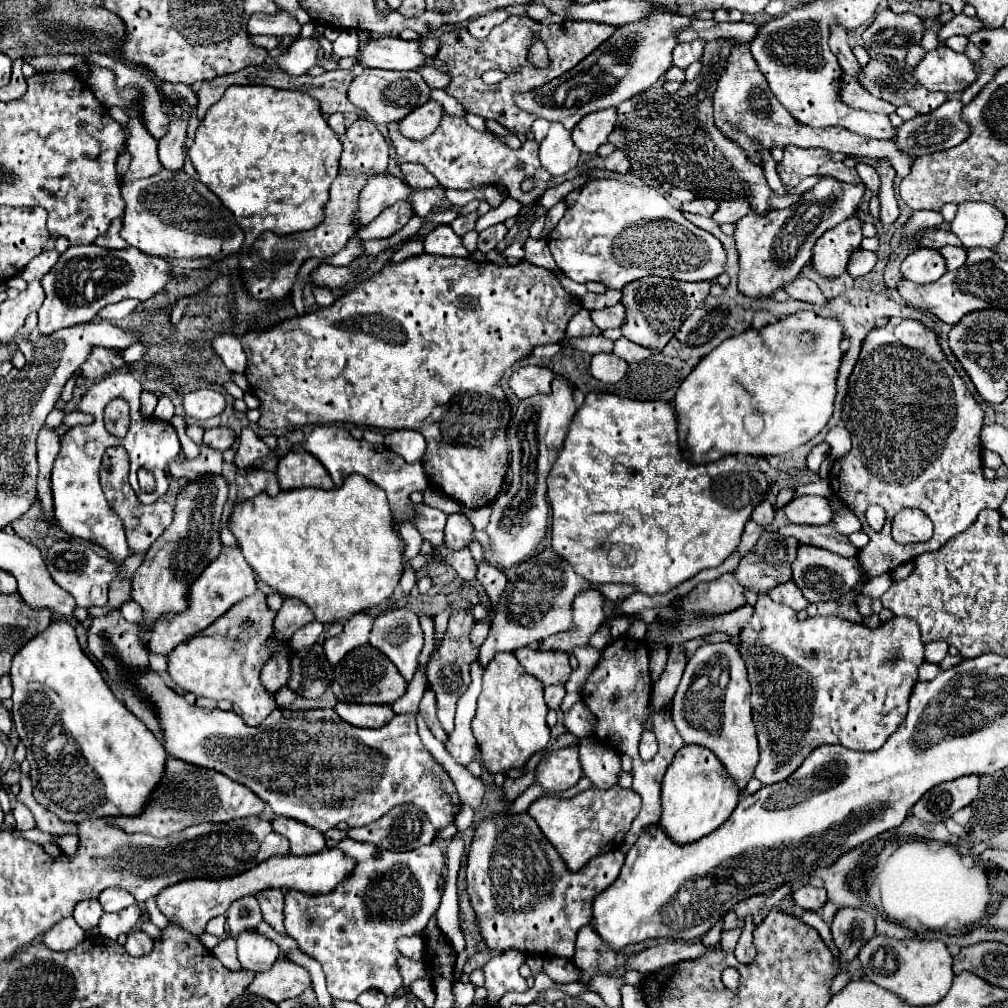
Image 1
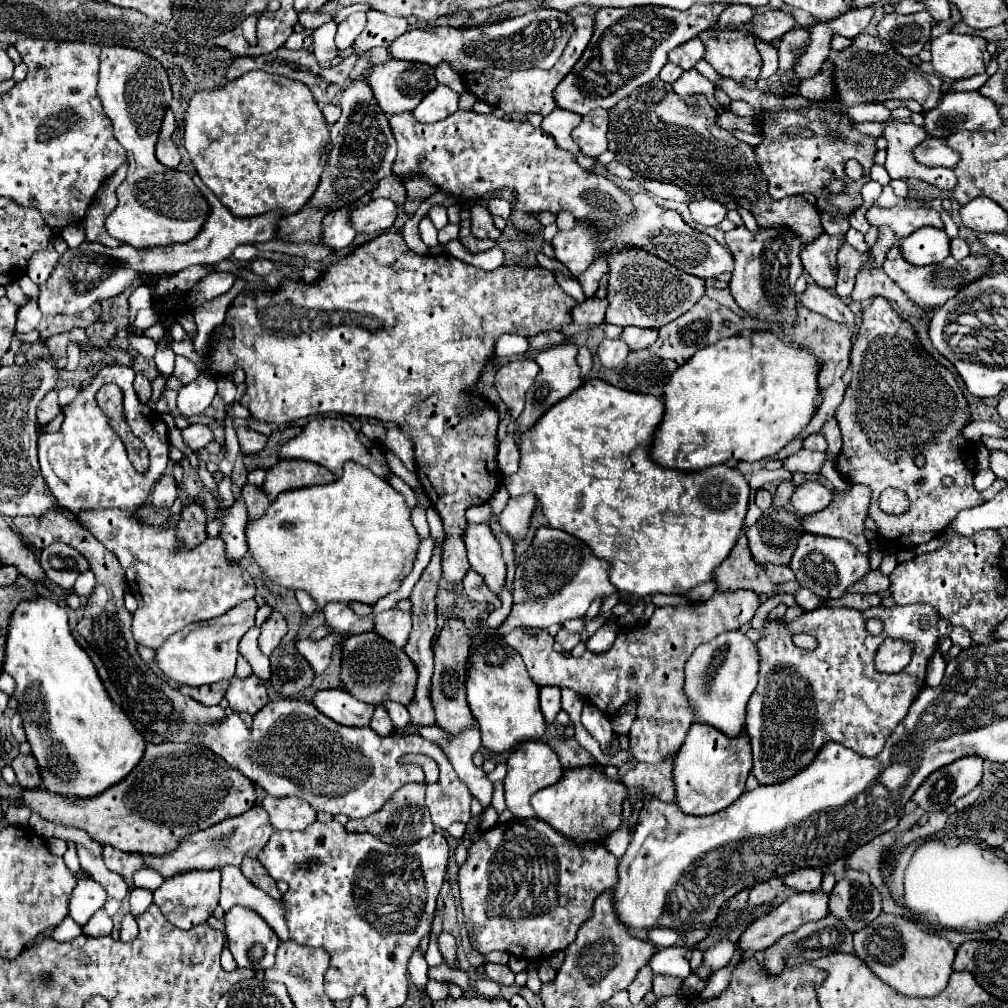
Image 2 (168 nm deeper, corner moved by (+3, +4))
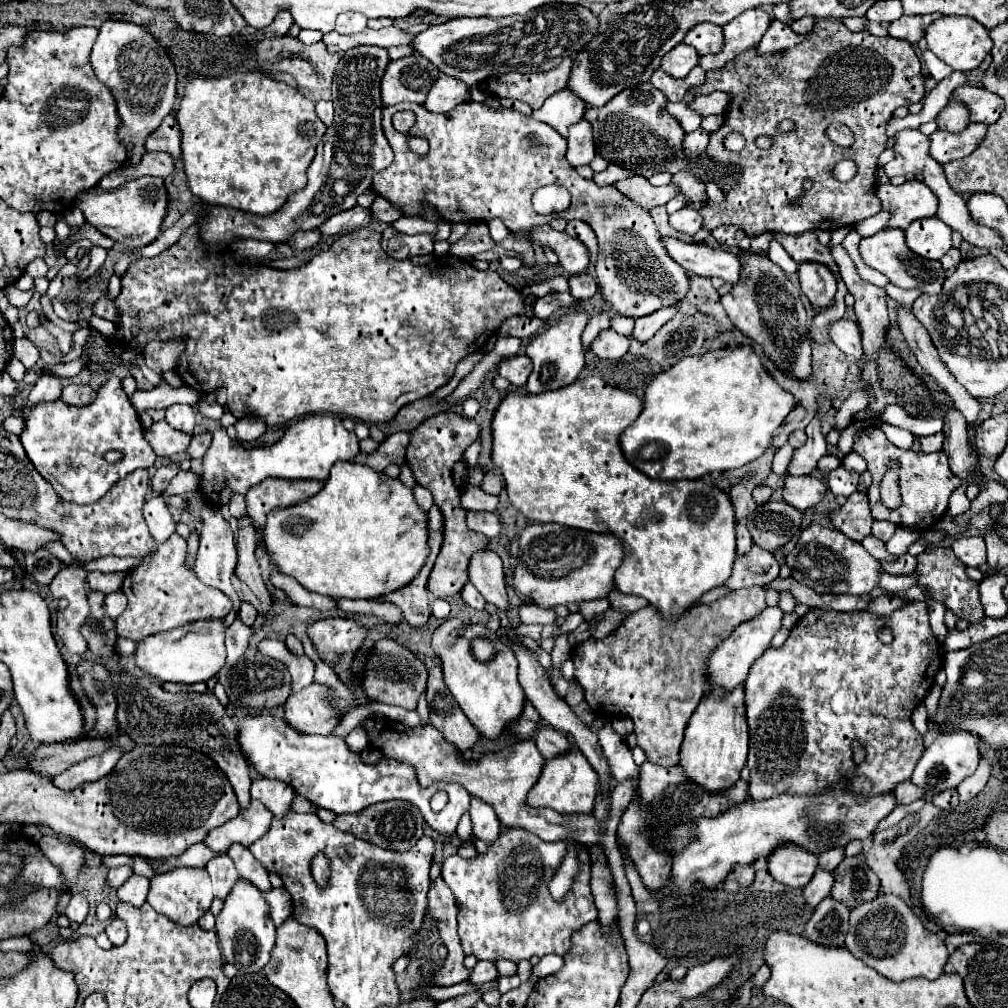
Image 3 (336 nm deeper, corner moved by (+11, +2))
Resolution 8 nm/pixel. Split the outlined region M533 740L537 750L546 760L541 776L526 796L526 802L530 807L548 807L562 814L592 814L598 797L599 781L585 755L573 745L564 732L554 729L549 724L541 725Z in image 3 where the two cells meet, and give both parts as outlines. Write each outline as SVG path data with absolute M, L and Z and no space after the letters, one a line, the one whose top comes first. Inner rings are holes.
M549 724L541 725L533 740L537 750L546 760L570 751L573 746L571 739L568 739L564 732L554 729Z
M573 745L570 751L545 760L541 776L529 790L526 802L530 807L548 807L562 814L592 814L598 797L598 786L599 781L592 765L589 765L587 758L578 747Z

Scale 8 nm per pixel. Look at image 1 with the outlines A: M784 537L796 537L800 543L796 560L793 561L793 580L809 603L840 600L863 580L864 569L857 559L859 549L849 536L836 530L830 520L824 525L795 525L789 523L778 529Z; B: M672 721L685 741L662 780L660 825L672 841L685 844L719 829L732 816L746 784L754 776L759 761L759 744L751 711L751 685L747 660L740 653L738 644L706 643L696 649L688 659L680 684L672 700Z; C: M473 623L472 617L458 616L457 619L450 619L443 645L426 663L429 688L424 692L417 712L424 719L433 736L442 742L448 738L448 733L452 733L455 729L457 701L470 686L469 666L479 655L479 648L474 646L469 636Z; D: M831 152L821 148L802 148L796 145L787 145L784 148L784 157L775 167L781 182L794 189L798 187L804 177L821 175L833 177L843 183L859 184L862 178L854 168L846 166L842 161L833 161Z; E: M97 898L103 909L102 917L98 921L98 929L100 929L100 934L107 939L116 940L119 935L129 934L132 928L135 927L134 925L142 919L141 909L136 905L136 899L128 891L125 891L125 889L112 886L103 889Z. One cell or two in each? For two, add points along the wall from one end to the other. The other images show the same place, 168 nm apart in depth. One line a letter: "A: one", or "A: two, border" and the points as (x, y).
A: two, border (800, 544), (820, 546), (846, 557), (856, 556)
B: two, border (685, 744), (697, 743), (707, 747), (719, 759), (727, 774), (742, 790)
C: two, border (429, 688), (434, 694), (437, 720), (440, 727), (447, 734)
D: one
E: two, border (135, 904), (119, 911), (103, 914)

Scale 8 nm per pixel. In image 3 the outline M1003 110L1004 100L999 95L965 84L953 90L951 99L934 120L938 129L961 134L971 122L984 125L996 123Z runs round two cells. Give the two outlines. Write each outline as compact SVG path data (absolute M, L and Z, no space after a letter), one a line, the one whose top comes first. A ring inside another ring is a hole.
M967 84L954 89L951 99L961 101L968 108L972 122L984 125L996 123L1004 110L1004 100L999 95Z
M952 99L947 101L945 107L939 111L934 120L938 129L959 134L965 131L965 128L972 122L968 108L961 101Z

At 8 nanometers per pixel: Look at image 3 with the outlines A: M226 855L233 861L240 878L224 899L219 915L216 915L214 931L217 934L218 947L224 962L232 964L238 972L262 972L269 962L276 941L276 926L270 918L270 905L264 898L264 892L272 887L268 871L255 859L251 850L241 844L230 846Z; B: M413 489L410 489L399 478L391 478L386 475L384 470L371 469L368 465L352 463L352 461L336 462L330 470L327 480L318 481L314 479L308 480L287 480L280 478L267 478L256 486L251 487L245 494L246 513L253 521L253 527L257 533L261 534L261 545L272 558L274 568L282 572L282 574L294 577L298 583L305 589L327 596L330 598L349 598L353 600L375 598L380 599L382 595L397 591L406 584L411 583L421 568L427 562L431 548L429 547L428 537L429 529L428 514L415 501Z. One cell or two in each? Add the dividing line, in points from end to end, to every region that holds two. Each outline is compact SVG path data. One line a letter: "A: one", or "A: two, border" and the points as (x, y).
A: two, border (240, 878), (246, 878), (263, 892)
B: two, border (324, 482), (316, 493), (303, 501), (271, 510), (266, 515), (261, 534)

